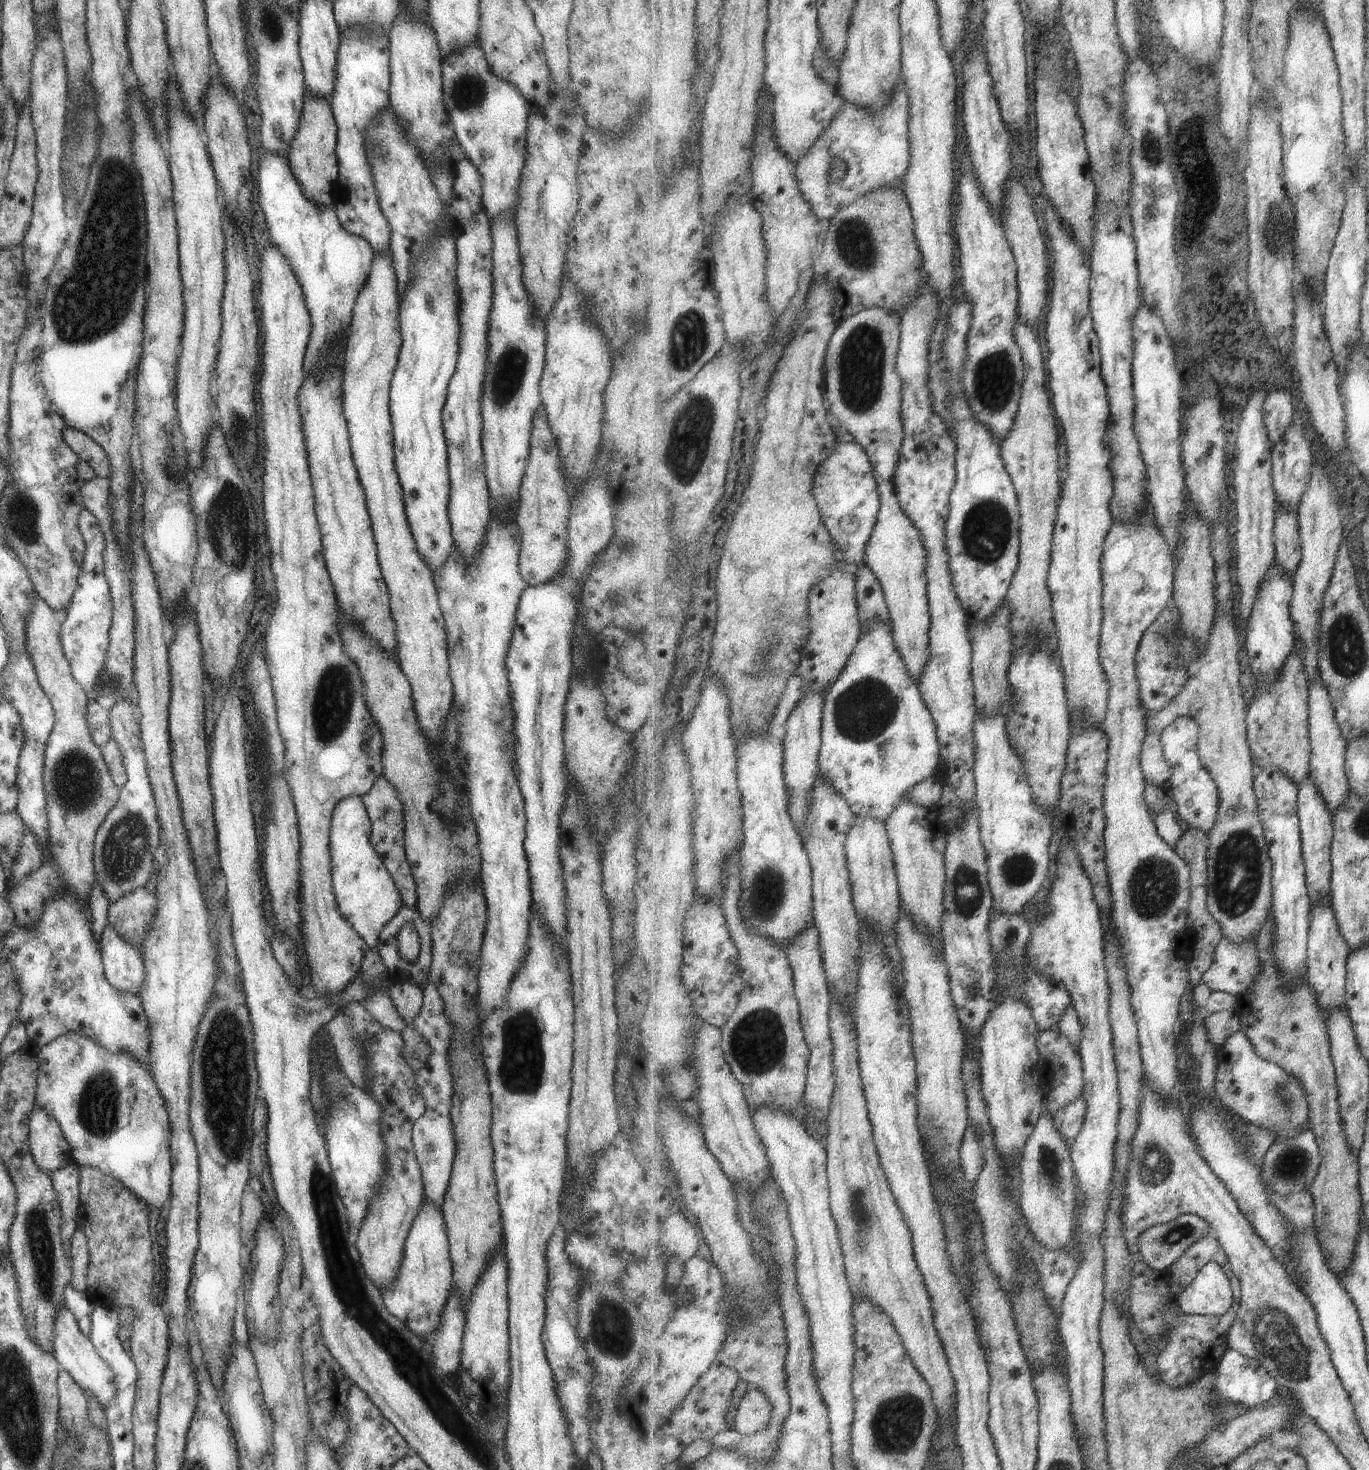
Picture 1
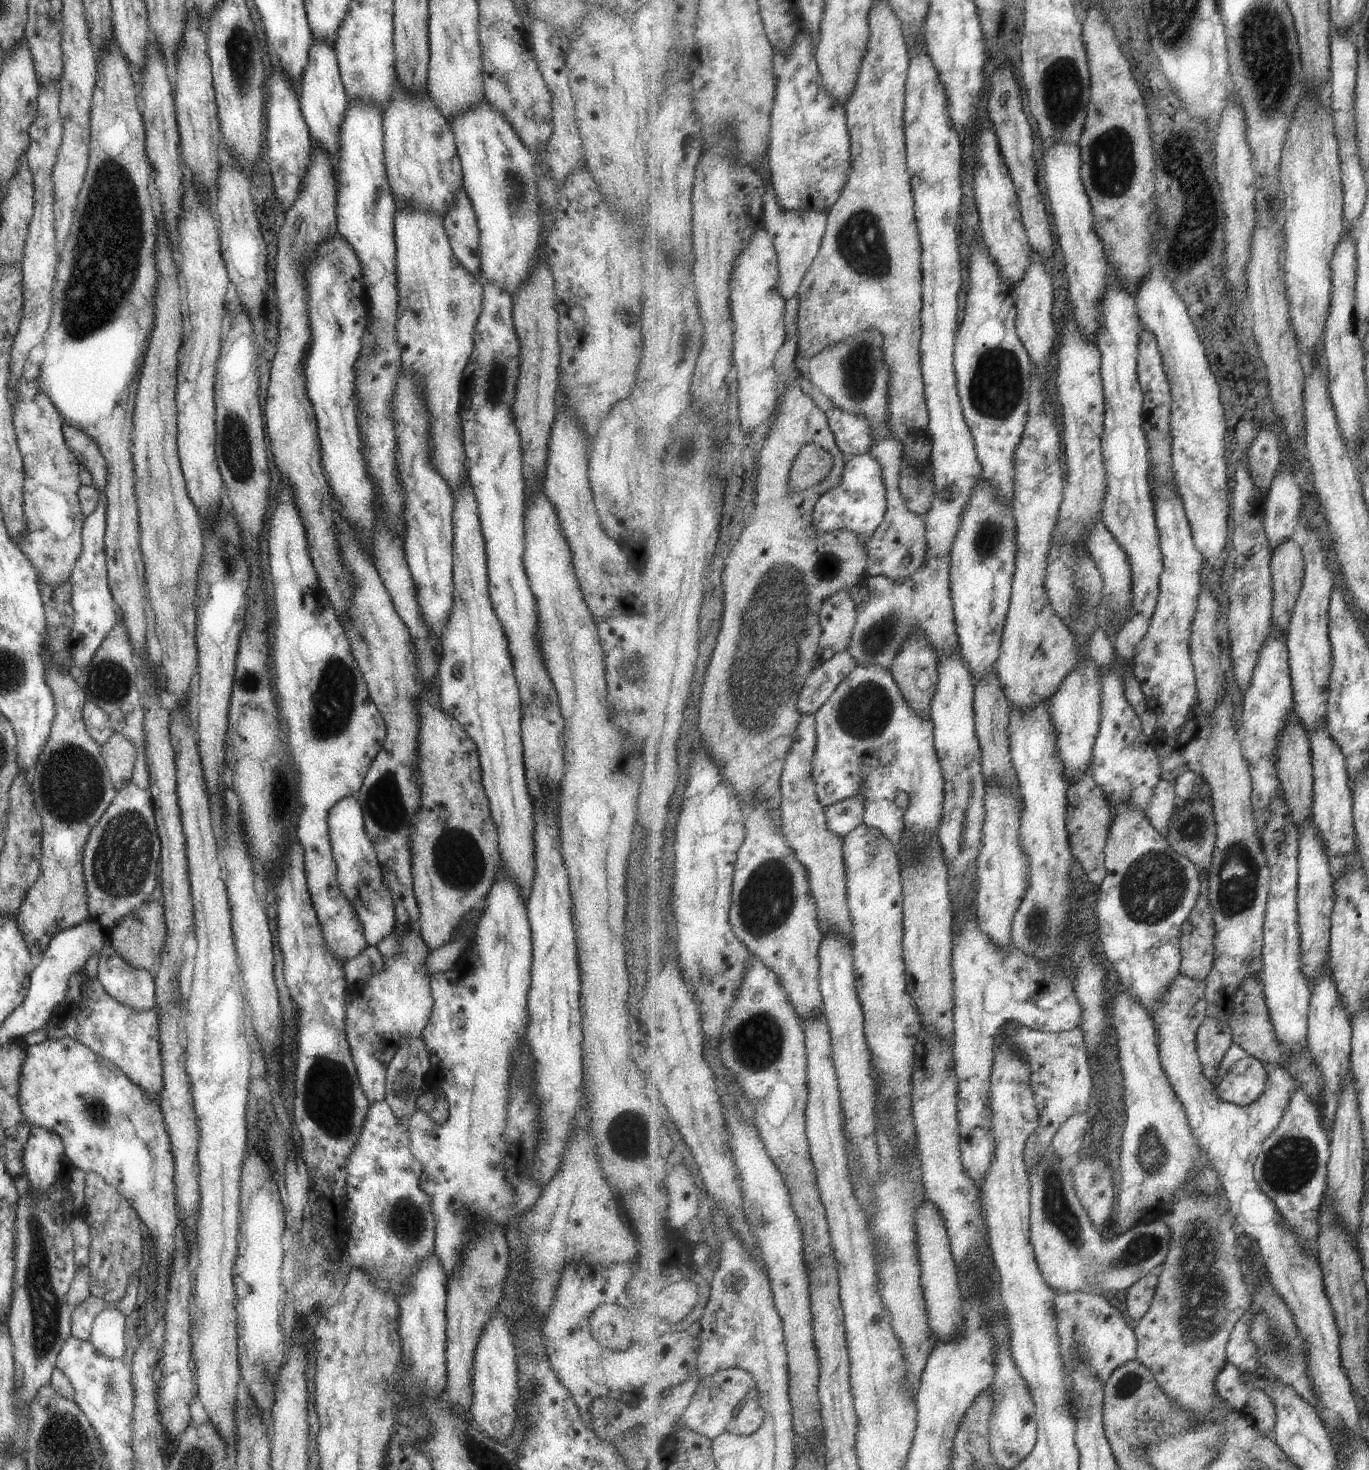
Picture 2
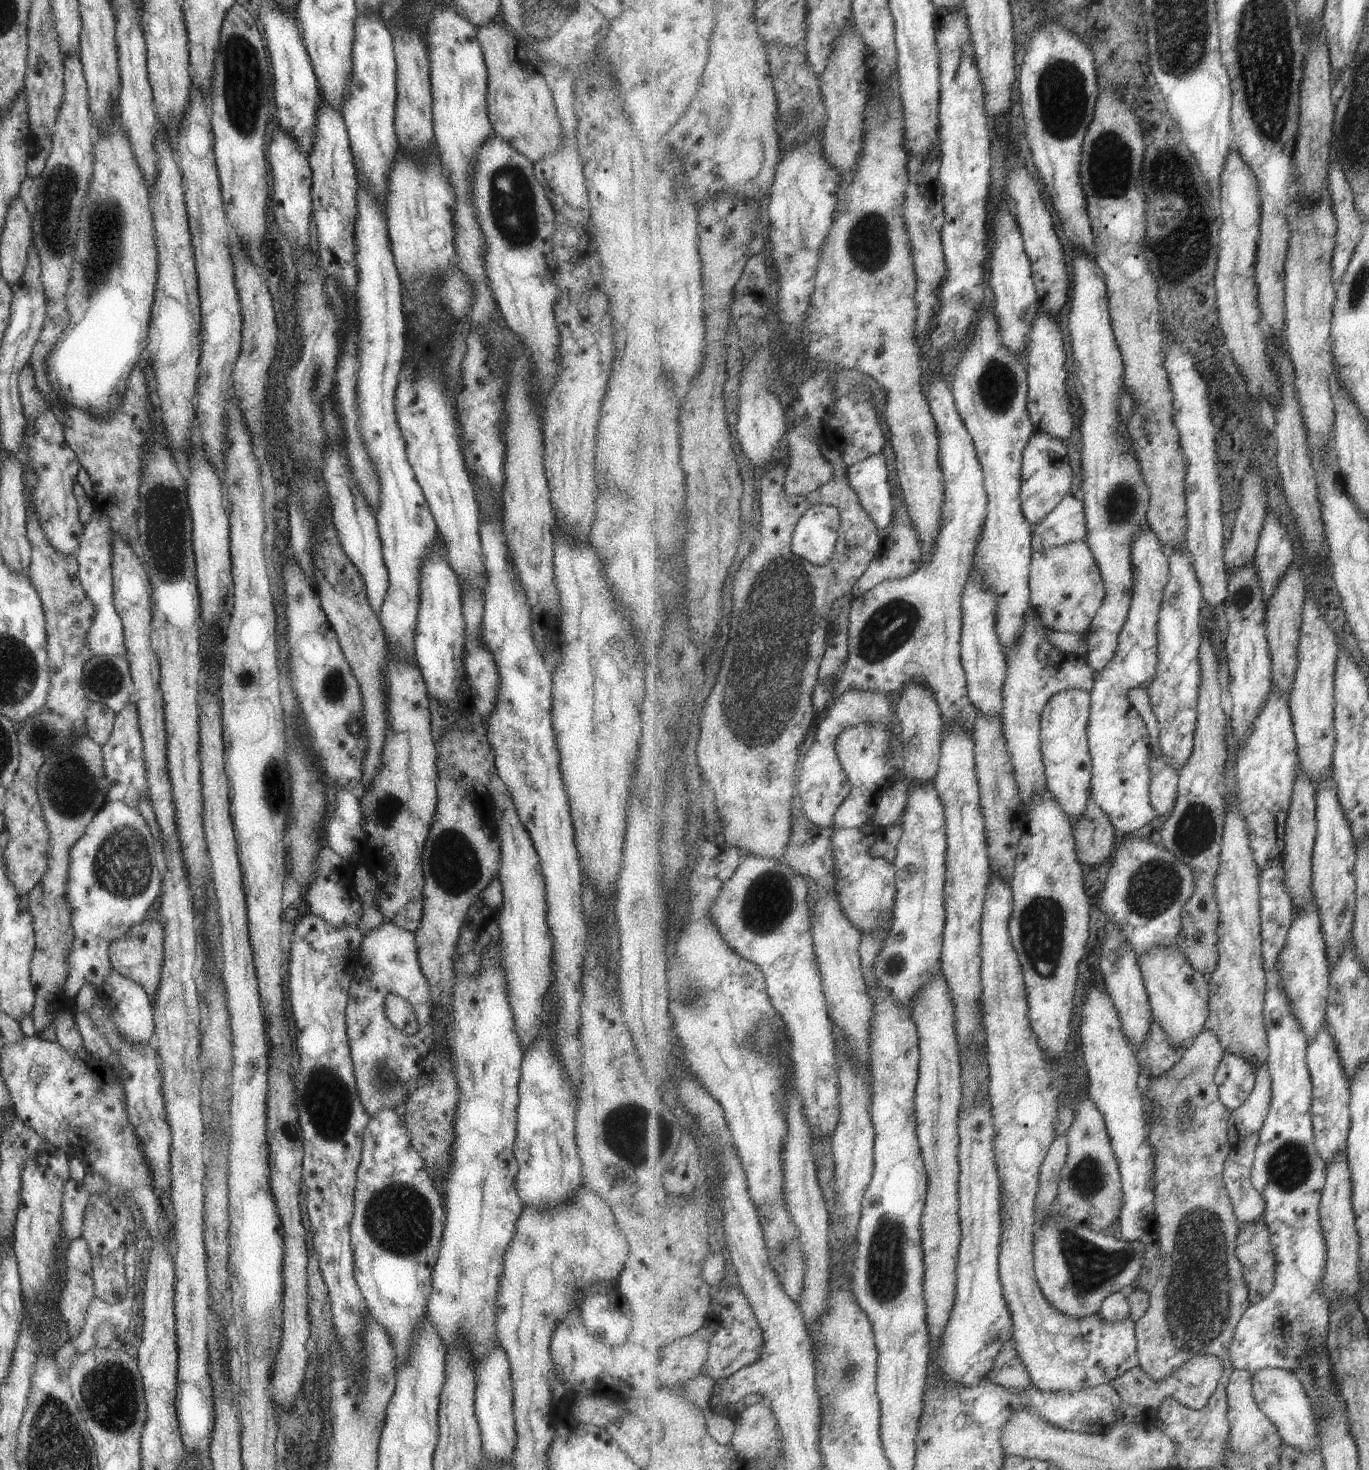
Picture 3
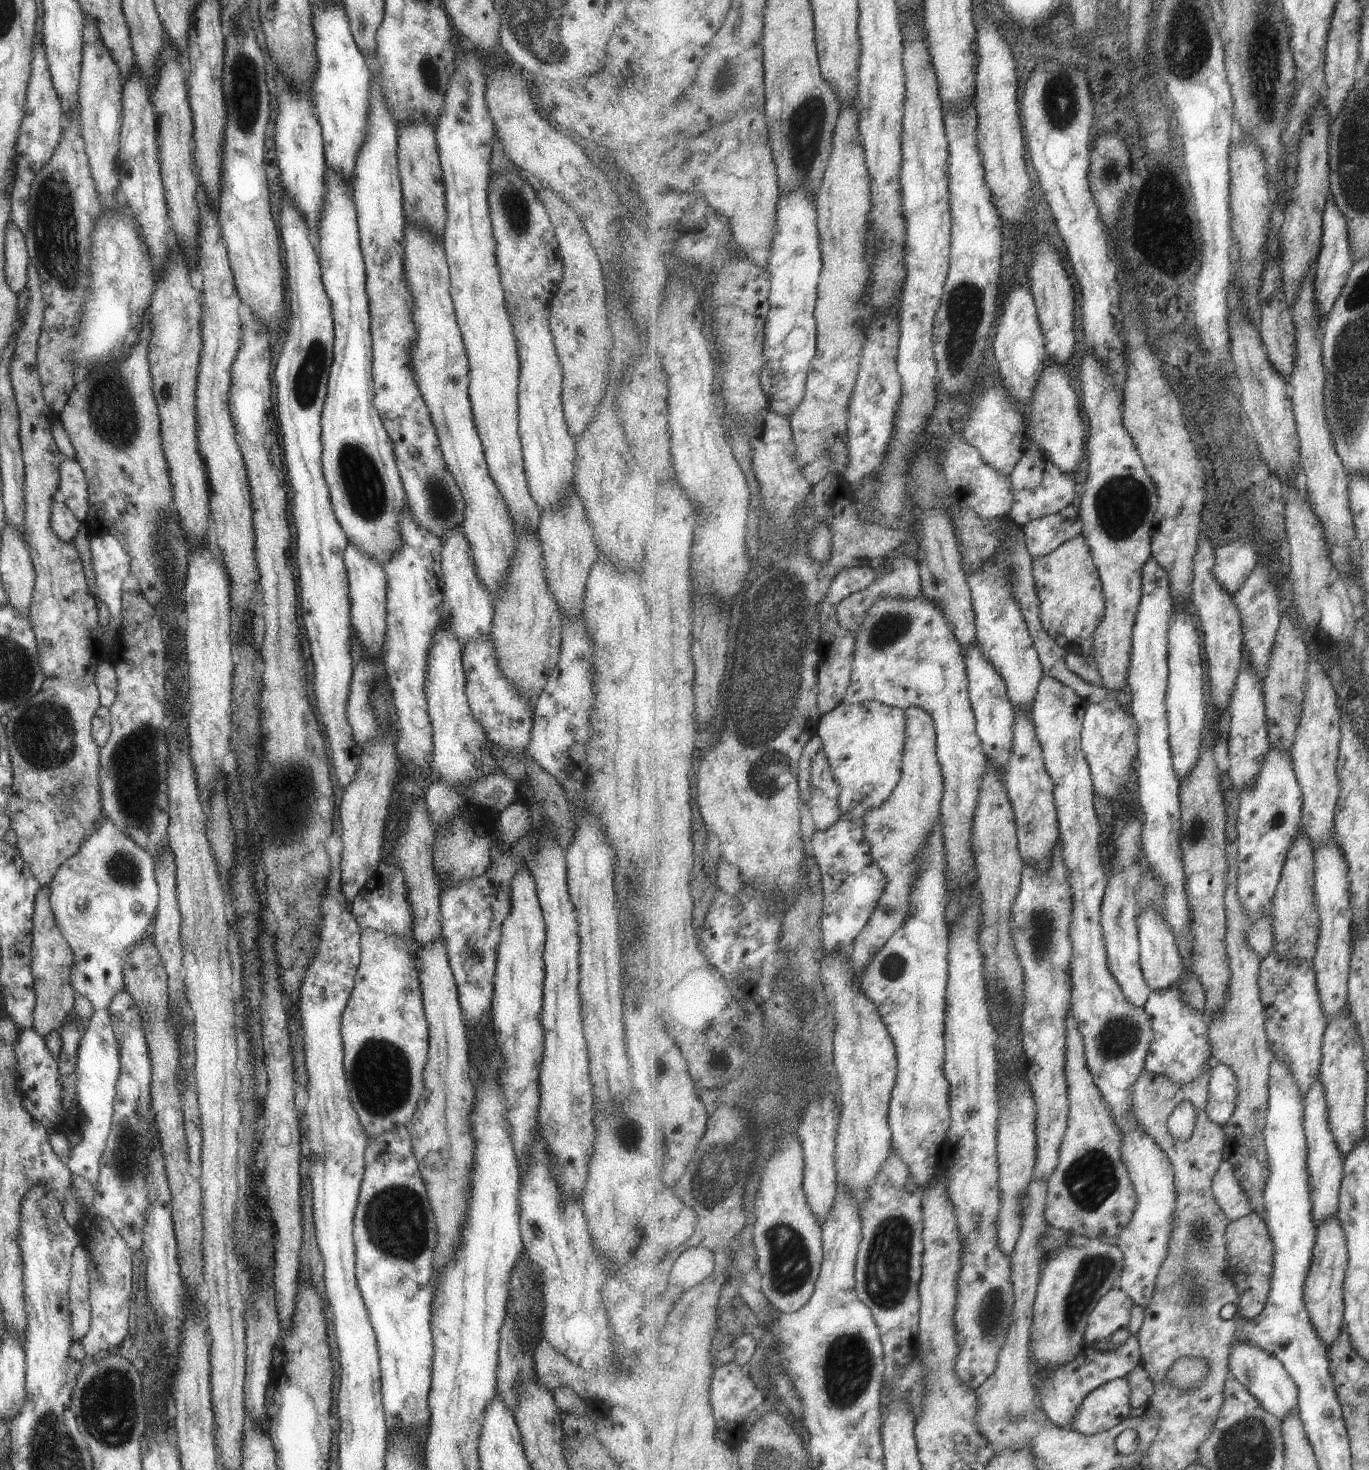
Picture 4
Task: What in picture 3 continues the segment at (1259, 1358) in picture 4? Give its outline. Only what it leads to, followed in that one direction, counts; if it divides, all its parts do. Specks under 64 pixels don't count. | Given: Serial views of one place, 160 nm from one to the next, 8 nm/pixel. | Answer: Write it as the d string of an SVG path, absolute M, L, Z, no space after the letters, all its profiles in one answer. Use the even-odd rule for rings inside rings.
M1267 1367L1254 1372L1253 1378L1255 1400L1263 1412L1276 1423L1285 1444L1293 1445L1305 1454L1321 1449L1312 1400L1297 1374L1285 1369Z

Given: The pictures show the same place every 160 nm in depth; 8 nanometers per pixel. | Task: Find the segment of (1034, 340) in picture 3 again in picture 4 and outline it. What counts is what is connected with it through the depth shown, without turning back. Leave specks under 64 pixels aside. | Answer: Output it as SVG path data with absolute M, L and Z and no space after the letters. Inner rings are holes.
M1048 362L1032 403L1033 413L1029 420L1031 440L1062 472L1081 472L1081 460L1085 460L1085 424L1079 418L1079 402L1075 390L1067 382L1067 374L1061 365Z

